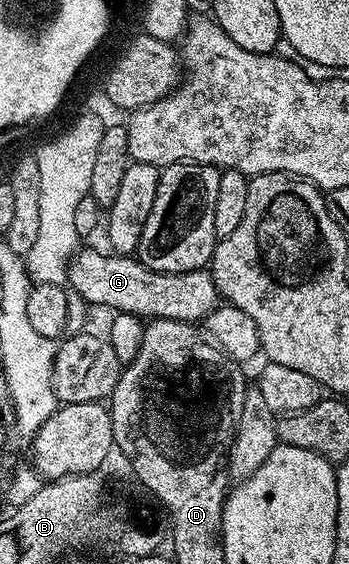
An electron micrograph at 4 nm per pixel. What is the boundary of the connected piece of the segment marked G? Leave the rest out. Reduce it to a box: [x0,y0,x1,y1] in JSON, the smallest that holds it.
[67,248,221,322]

